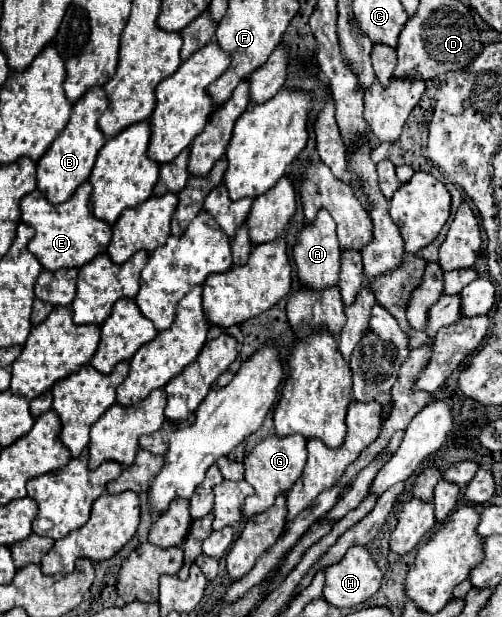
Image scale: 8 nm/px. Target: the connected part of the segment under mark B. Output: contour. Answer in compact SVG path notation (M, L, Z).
M90 88L90 92L86 92L86 96L82 96L82 100L74 102L72 106L72 116L70 122L66 124L66 128L58 134L58 138L52 142L52 146L46 150L46 154L38 160L36 164L36 188L44 194L44 198L50 204L62 204L66 202L74 190L88 180L96 156L100 152L100 148L106 144L104 134L98 128L98 118L102 116L102 112L108 108L108 100L104 90L98 88Z

